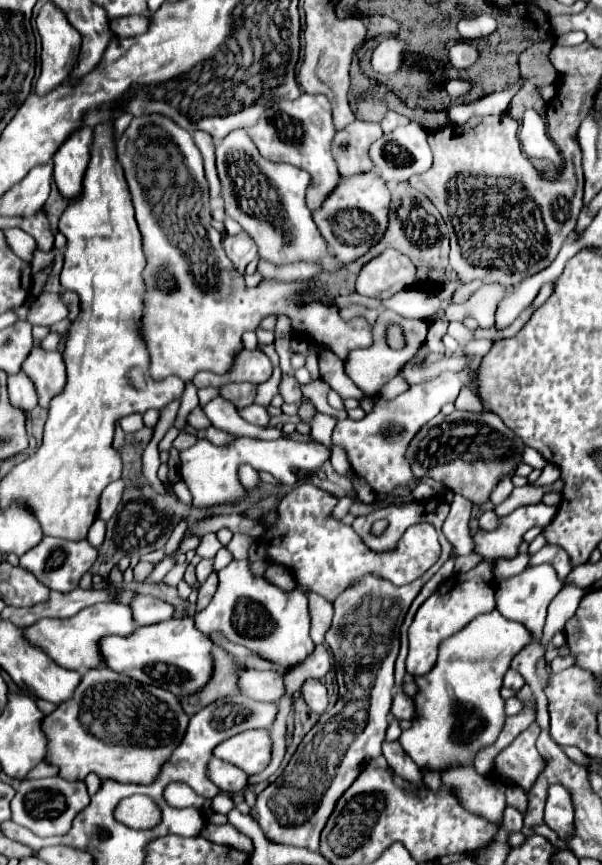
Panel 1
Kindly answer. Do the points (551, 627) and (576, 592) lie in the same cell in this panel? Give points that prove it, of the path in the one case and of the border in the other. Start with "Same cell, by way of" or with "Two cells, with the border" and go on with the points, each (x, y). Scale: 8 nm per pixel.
Same cell, by way of (562, 610)

